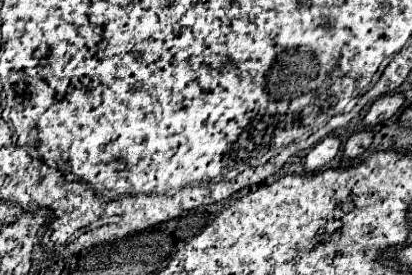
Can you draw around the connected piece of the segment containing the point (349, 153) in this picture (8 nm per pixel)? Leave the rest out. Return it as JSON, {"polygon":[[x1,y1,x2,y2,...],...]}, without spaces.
{"polygon":[[362,131,362,133,354,133,348,141,346,141,346,145,344,145,344,159,348,159,348,161,352,161,352,159,356,159,356,157,360,157,360,155,364,155,366,153,366,149,372,145,372,133,370,131]]}

